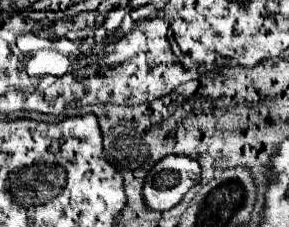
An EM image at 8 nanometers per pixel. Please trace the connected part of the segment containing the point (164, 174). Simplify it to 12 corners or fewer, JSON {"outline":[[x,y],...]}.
{"outline":[[166,156],[148,174],[152,210],[176,206],[200,182],[190,156]]}

